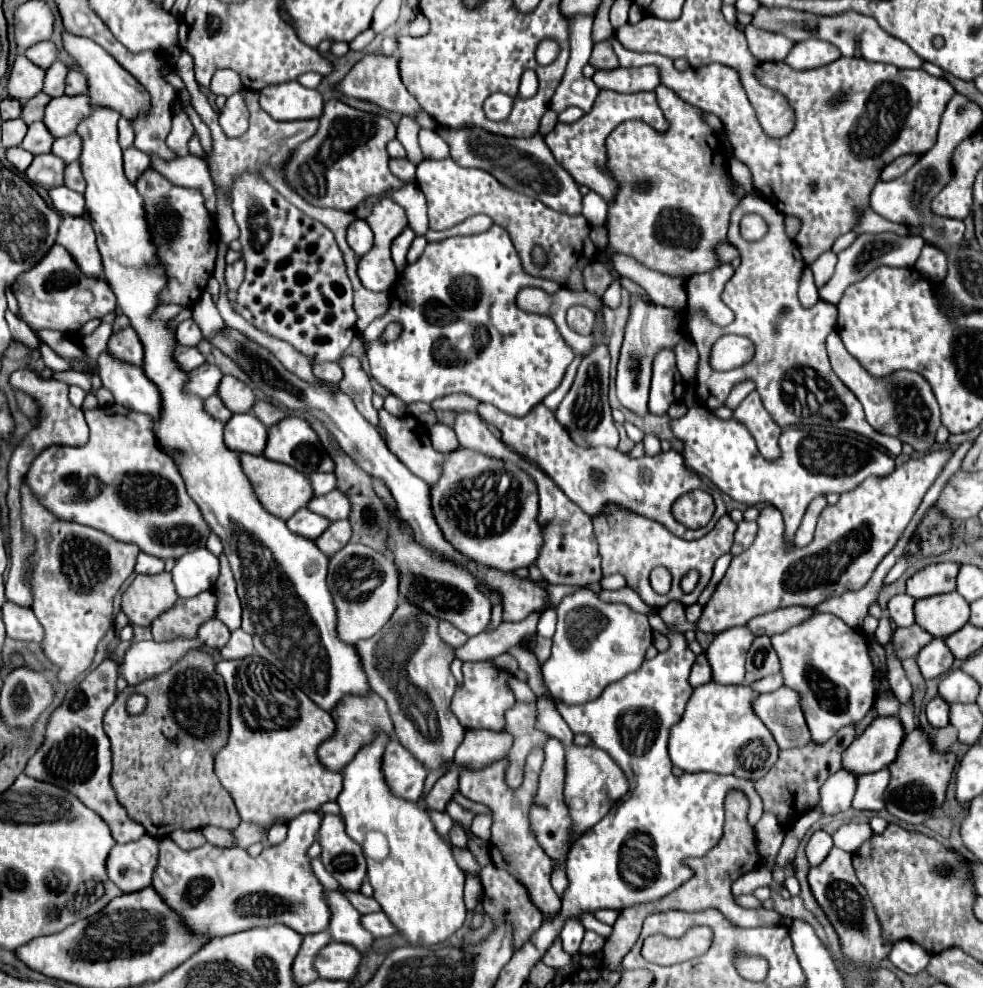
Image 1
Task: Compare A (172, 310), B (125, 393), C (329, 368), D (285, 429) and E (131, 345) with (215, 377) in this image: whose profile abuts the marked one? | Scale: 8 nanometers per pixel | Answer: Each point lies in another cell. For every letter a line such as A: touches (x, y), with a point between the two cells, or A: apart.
A: apart
B: apart
C: apart
D: apart
E: apart

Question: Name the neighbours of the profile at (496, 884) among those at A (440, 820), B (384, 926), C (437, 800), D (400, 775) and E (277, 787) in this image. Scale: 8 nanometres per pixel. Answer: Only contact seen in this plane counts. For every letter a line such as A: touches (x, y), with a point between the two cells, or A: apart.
A: apart
B: apart
C: apart
D: apart
E: apart

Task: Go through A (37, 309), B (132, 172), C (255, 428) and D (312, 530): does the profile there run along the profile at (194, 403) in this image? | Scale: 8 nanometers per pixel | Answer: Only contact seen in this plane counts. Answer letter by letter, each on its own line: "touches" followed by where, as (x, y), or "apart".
A: touches (112, 291)
B: touches (123, 168)
C: touches (225, 443)
D: touches (298, 533)

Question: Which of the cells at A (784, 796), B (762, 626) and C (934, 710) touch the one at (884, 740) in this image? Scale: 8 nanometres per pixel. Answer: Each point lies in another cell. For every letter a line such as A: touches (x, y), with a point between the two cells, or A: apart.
A: touches (845, 750)
B: apart
C: apart

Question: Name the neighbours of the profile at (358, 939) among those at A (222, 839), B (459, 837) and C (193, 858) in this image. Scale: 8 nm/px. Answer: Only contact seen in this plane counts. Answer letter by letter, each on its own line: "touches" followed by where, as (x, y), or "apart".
A: apart
B: apart
C: touches (328, 908)

